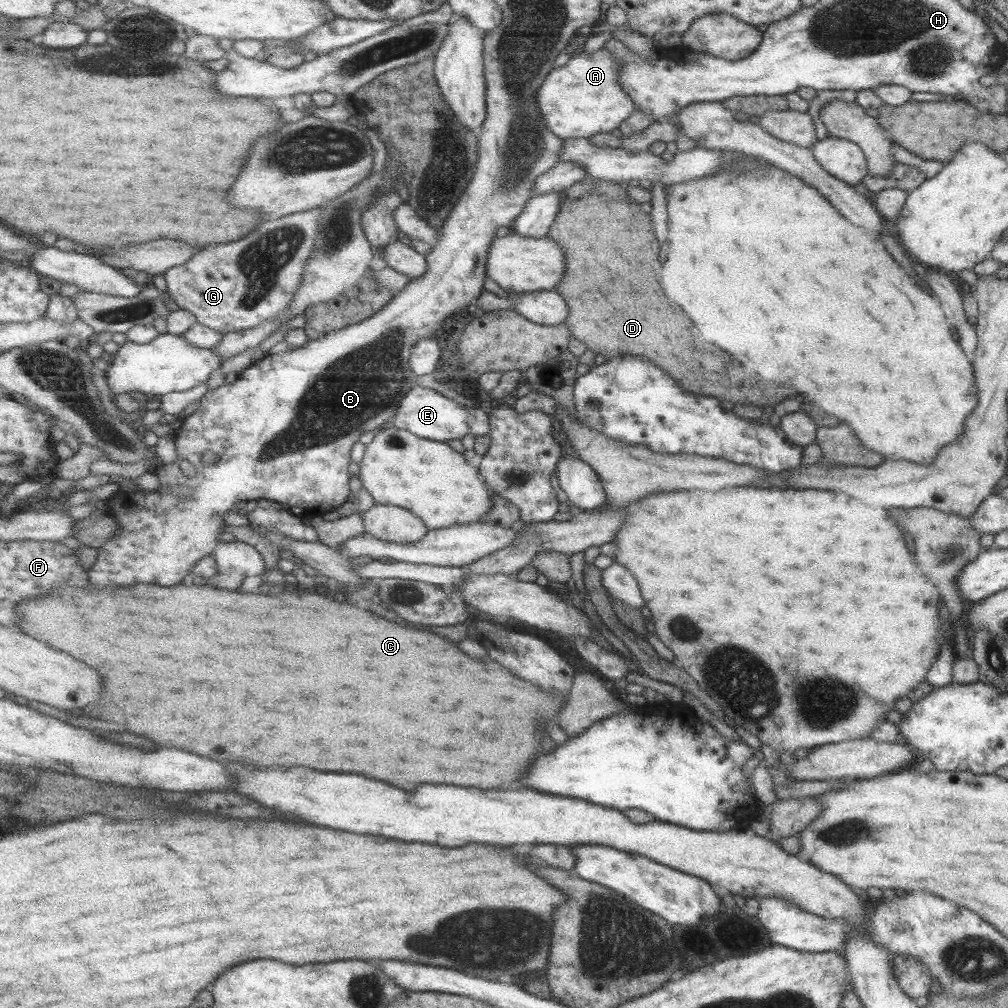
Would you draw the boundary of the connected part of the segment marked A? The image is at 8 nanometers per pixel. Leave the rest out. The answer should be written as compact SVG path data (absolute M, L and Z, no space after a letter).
M603 48L591 54L581 52L564 66L553 70L537 94L537 105L546 120L546 125L563 139L590 138L595 133L609 133L613 128L617 128L620 122L637 108L633 105L633 100L629 99L629 95L625 95L618 85L616 78L619 76L619 70L621 65Z

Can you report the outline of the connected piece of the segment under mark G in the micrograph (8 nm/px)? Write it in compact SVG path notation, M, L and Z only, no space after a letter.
M319 207L273 218L237 242L207 246L189 262L164 274L169 296L179 308L195 314L198 323L223 334L277 319L292 305L304 282L306 266L320 236L321 215Z

